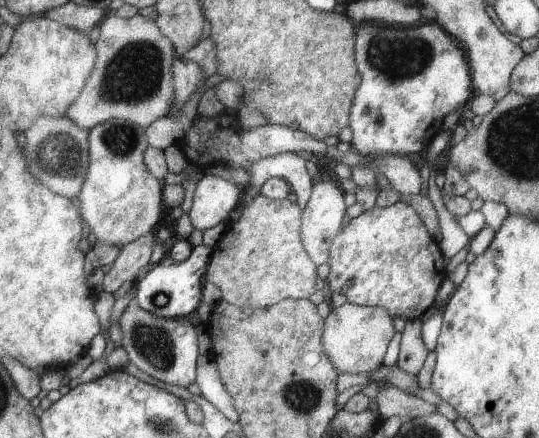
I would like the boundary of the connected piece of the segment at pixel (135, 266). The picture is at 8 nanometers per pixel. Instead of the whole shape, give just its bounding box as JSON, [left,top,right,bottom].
[104,233,158,294]

